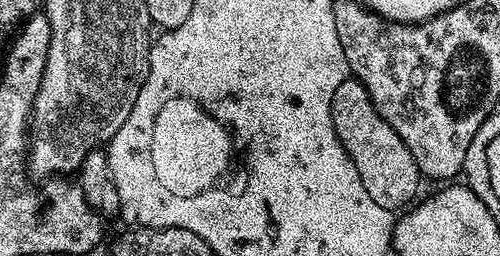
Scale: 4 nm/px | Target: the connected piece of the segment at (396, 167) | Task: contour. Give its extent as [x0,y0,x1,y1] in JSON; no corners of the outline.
[331,78,423,210]

